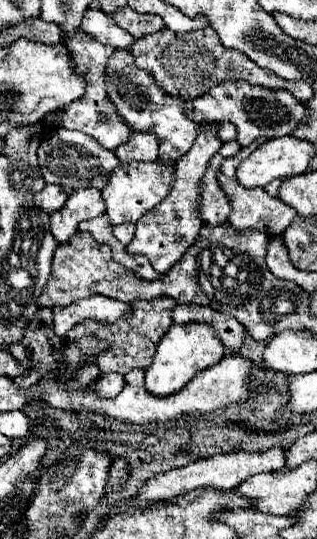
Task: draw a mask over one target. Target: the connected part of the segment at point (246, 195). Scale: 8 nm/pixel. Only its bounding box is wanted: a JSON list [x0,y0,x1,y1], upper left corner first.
[218,145,298,237]

